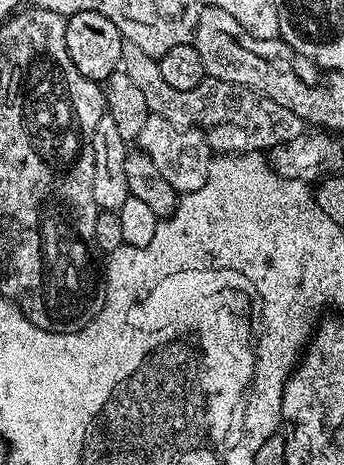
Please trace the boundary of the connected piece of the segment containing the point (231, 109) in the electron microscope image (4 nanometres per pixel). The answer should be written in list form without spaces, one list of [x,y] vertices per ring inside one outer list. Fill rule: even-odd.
[[[123,43],[121,71],[132,78],[132,82],[141,93],[144,94],[144,102],[148,102],[151,113],[155,116],[163,116],[166,120],[173,120],[175,124],[197,126],[202,130],[211,130],[208,139],[213,151],[218,154],[225,154],[230,148],[230,134],[236,134],[236,149],[243,152],[265,153],[272,147],[280,146],[281,143],[288,143],[304,132],[304,122],[296,114],[282,112],[281,108],[274,108],[272,98],[263,96],[260,100],[250,100],[254,91],[245,88],[243,92],[238,92],[240,86],[234,85],[229,88],[224,82],[207,79],[204,87],[193,88],[187,92],[176,90],[164,82],[164,77],[160,75],[160,66],[157,59],[144,54],[140,46]],[[246,116],[246,128],[236,132],[230,130],[230,118],[244,118]],[[240,134],[240,136],[238,136]]]

